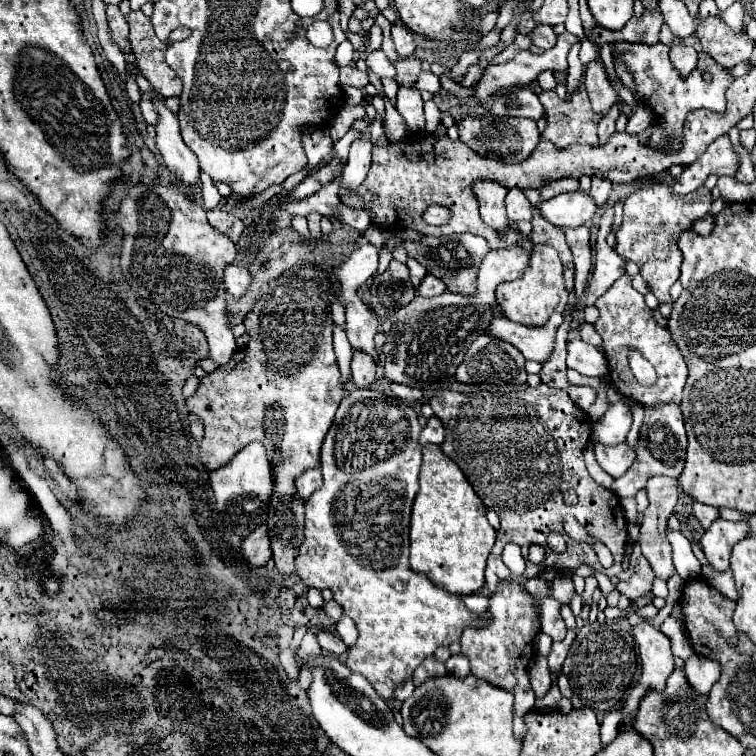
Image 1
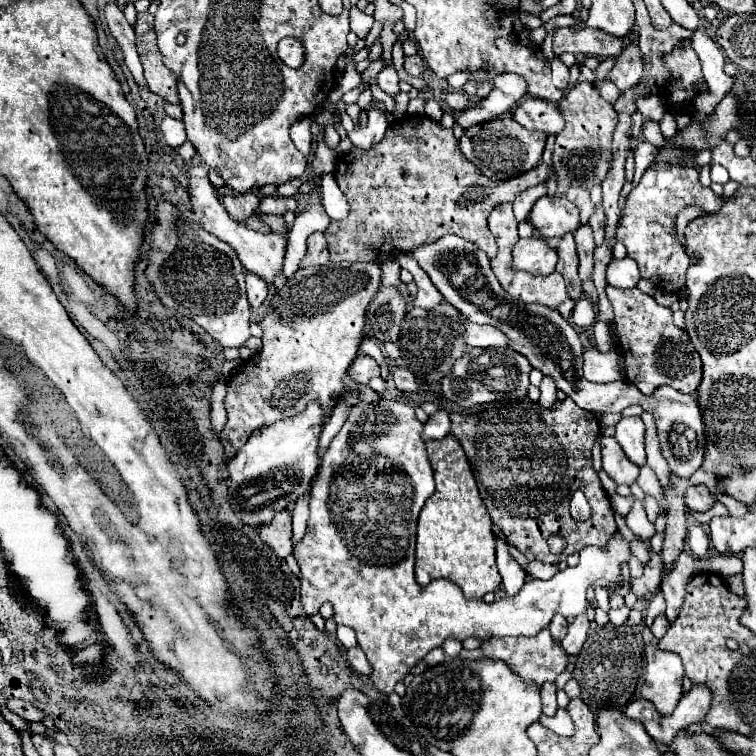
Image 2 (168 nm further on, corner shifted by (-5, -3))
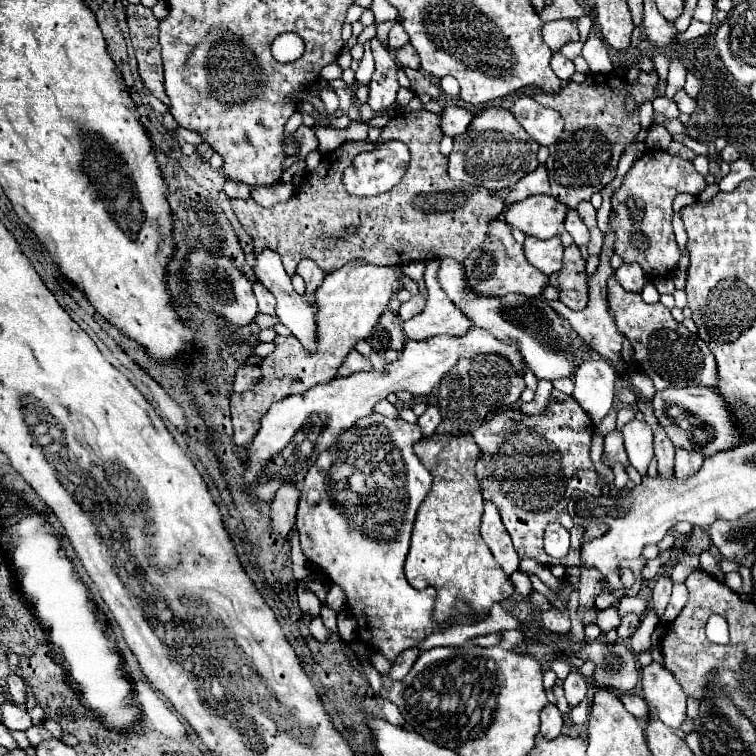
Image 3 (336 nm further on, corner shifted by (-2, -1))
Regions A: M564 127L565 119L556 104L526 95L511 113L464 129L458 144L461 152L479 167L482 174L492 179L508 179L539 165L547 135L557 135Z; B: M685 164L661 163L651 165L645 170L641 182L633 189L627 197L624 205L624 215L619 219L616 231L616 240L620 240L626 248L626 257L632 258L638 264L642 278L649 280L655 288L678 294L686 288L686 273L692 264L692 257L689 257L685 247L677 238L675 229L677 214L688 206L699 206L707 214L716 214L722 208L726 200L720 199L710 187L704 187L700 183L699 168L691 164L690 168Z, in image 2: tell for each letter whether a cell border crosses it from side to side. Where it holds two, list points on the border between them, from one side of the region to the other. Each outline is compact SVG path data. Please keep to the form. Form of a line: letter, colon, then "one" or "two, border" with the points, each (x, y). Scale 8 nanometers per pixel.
A: two, border (511, 113), (511, 116), (525, 127), (542, 131), (546, 135)
B: one

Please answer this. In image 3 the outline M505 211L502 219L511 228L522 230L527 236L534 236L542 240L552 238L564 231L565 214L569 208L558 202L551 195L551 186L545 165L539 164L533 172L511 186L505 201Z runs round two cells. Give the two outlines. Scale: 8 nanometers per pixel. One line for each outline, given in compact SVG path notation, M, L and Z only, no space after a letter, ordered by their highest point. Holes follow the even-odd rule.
M539 164L533 172L511 186L504 205L508 206L530 196L551 195L551 186L545 165Z
M535 195L505 206L502 219L511 228L544 240L564 231L567 210L552 195Z

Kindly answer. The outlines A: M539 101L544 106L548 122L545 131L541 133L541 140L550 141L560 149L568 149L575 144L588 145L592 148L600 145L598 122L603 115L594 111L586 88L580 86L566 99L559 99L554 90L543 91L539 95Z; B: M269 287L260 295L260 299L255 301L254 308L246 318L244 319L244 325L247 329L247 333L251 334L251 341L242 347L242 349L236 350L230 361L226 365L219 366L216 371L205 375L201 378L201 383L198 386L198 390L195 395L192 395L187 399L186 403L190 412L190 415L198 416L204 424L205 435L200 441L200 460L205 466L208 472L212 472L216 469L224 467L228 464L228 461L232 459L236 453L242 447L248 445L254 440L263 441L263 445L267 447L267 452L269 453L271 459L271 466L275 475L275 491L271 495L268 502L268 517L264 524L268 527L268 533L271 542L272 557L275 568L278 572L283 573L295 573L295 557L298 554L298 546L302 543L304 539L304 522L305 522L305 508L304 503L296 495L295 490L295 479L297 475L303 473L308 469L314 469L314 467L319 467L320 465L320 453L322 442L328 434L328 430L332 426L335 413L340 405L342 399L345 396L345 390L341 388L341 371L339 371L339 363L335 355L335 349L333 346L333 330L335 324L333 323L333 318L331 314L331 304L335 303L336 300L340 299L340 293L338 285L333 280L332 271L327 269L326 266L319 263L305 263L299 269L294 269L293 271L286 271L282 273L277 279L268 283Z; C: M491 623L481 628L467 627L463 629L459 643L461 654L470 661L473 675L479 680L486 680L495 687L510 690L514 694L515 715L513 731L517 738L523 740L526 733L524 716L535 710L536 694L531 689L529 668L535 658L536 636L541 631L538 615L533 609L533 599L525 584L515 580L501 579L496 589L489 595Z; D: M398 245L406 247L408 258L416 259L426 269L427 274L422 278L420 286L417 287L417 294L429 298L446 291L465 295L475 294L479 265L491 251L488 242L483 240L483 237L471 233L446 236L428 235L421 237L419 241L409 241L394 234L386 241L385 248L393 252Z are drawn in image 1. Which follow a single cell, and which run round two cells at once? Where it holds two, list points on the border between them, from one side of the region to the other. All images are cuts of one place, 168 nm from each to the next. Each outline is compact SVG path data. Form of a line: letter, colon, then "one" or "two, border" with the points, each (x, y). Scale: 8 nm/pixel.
A: one
B: one
C: one
D: two, border (427, 274), (435, 276), (445, 286), (446, 290)

